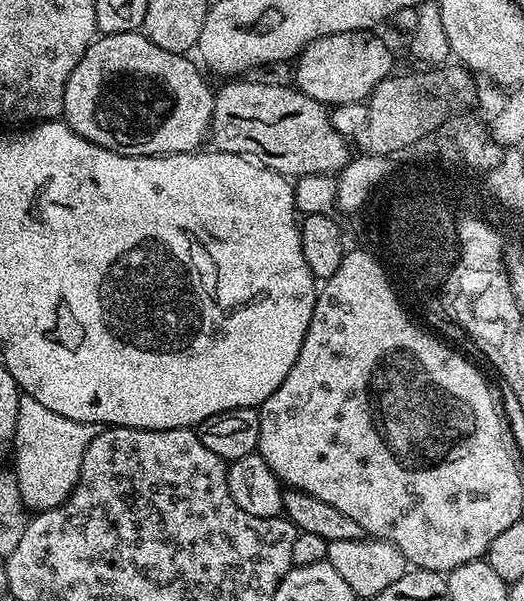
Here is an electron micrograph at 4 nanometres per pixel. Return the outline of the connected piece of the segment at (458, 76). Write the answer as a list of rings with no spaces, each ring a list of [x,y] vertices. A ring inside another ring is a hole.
[[[460,64],[449,65],[421,68],[418,74],[397,72],[373,89],[367,99],[369,115],[363,135],[364,149],[368,153],[400,155],[405,146],[423,142],[424,137],[439,128],[445,119],[470,109],[468,106],[477,98],[478,79]]]

